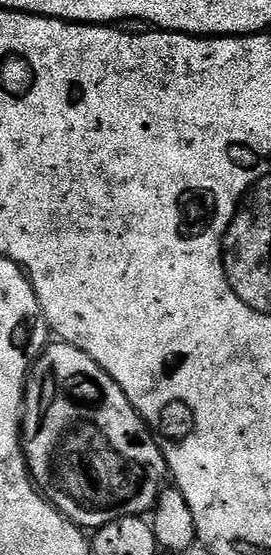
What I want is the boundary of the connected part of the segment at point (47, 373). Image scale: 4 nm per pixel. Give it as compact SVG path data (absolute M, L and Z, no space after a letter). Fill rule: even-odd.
M48 344L43 354L35 358L25 386L25 412L21 436L27 469L31 473L31 480L35 482L36 489L47 498L50 505L60 509L68 519L87 531L94 531L101 528L102 525L113 523L113 519L143 517L150 514L158 502L161 490L169 481L167 464L163 458L163 452L159 450L159 444L155 441L155 434L140 419L139 412L135 410L133 403L129 403L129 399L125 399L125 391L121 391L121 387L117 387L117 383L113 383L111 376L96 361L89 359L89 355L85 351L81 351L72 345Z

